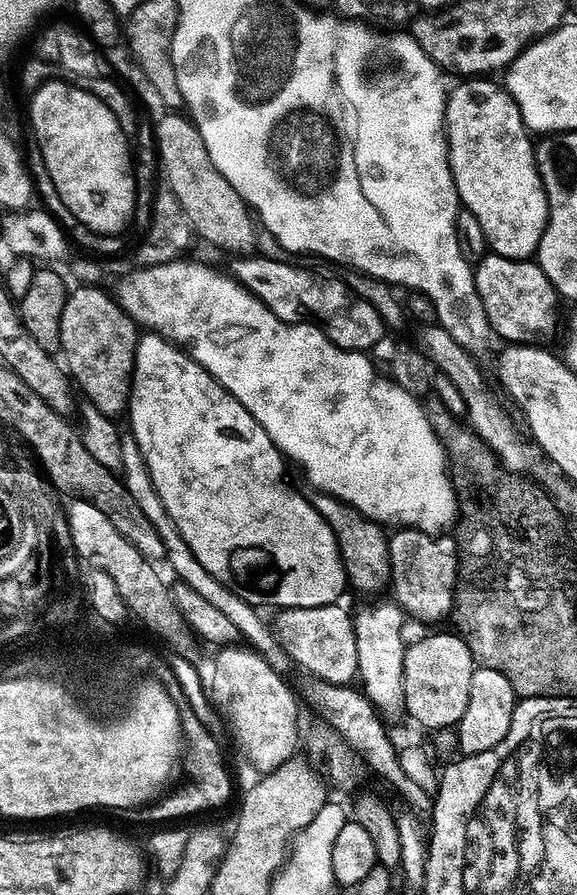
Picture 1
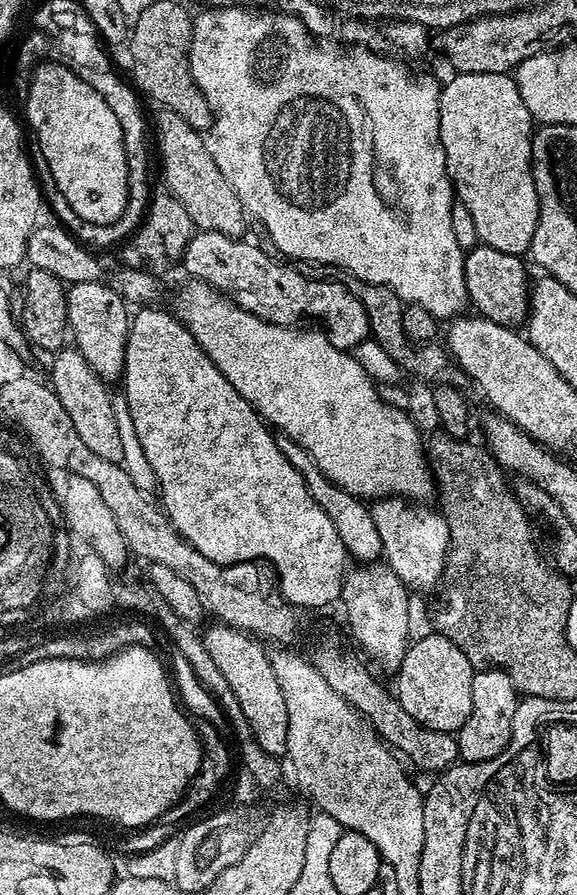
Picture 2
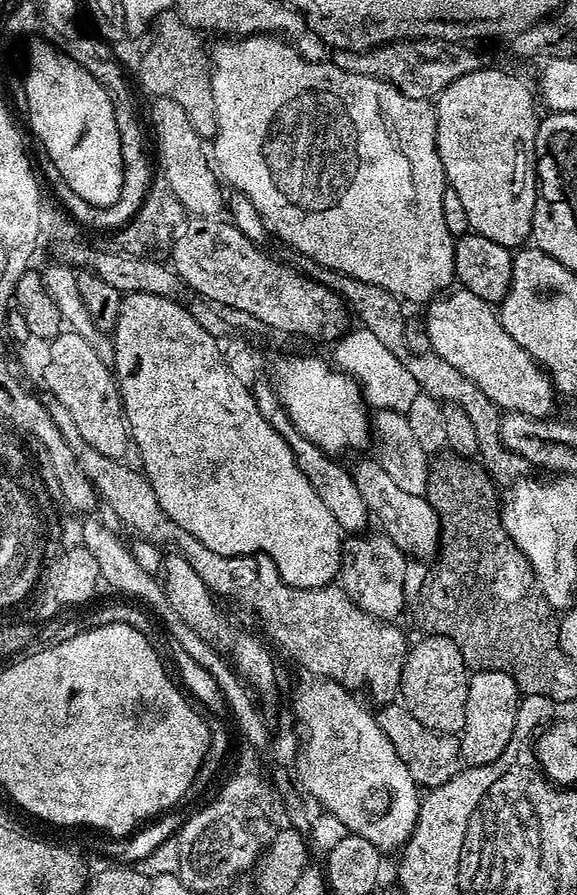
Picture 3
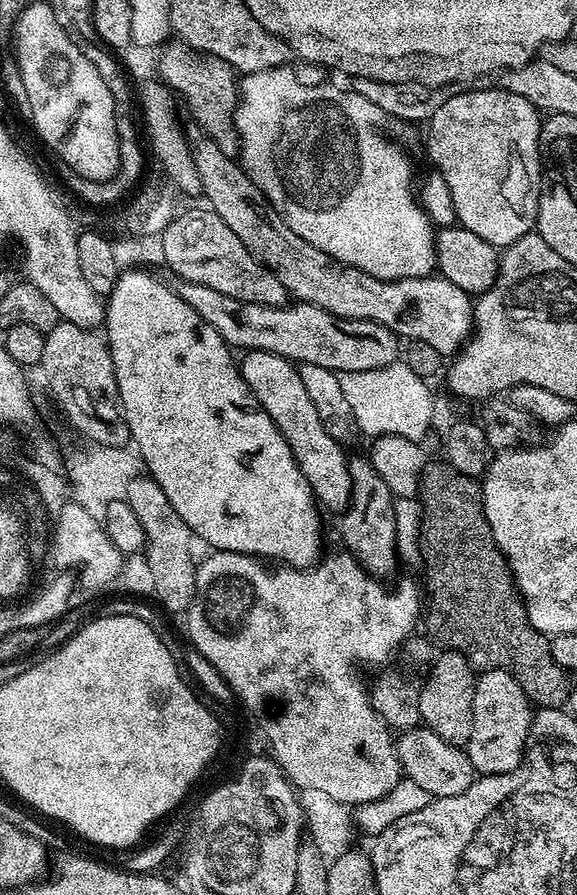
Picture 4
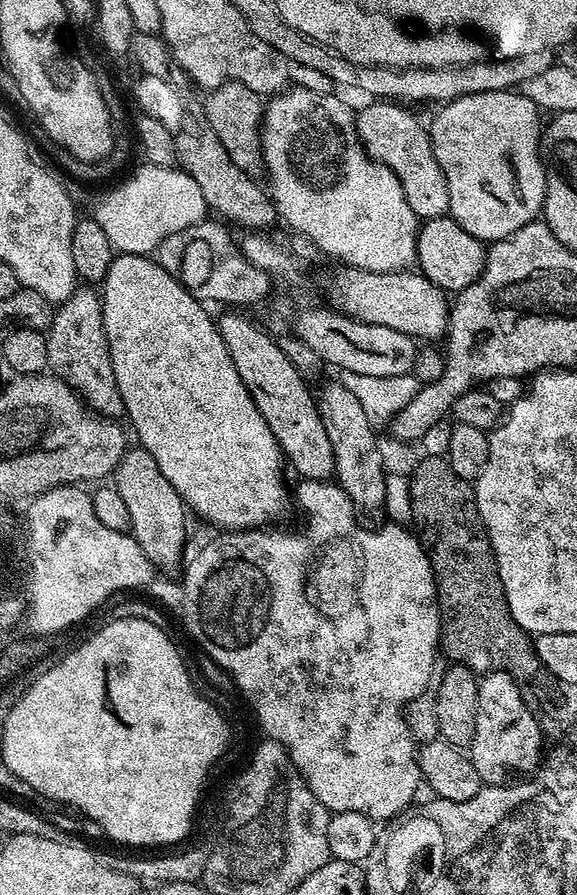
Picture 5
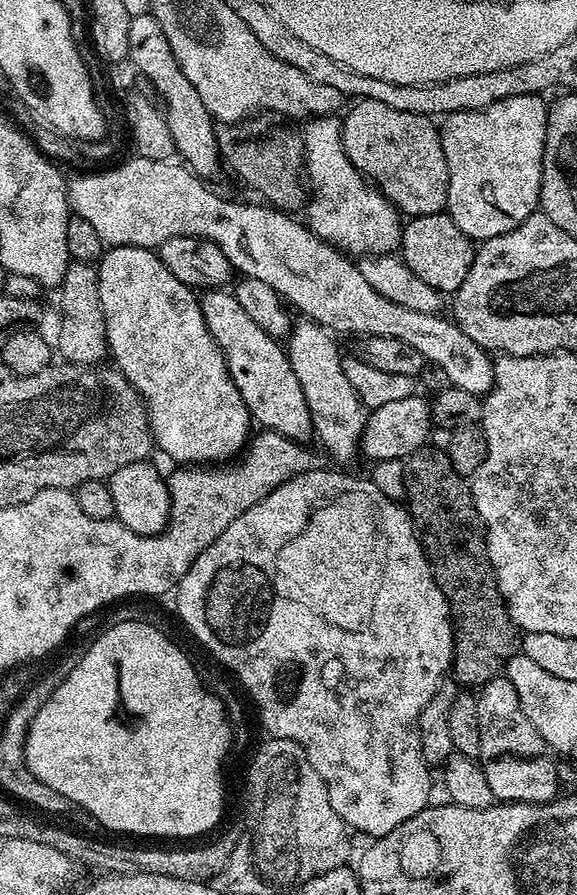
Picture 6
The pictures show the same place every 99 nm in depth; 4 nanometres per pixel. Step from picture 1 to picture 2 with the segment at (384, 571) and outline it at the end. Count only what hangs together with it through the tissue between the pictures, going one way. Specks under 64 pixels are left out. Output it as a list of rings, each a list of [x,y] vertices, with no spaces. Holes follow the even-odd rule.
[[[280,434],[276,436],[276,445],[278,450],[282,450],[286,462],[290,462],[290,466],[294,466],[294,470],[298,470],[298,474],[303,476],[306,490],[310,490],[310,498],[314,498],[314,502],[318,502],[318,506],[322,506],[322,510],[326,510],[326,518],[330,518],[330,522],[334,522],[334,530],[338,530],[338,538],[342,538],[345,553],[351,559],[353,556],[356,562],[379,561],[383,557],[384,547],[382,538],[378,535],[378,526],[374,526],[371,507],[361,497],[350,494],[346,490],[342,490],[342,486],[330,482],[330,478],[326,478],[326,474],[322,474],[322,470],[318,470],[314,458],[310,458],[310,454],[306,454],[306,450],[302,450],[302,446],[298,446],[298,442]]]

